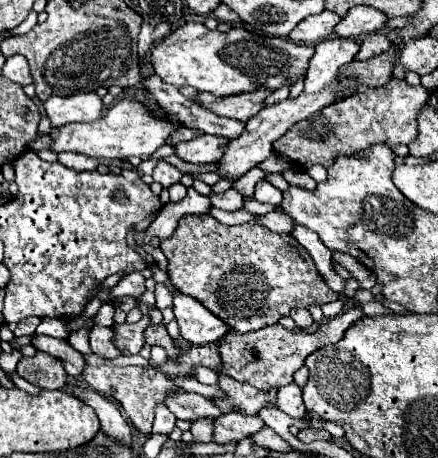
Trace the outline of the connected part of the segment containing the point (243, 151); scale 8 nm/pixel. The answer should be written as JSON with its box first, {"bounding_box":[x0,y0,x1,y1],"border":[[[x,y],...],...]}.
{"bounding_box":[218,84,342,178],"border":[[[334,84],[330,88],[324,88],[322,92],[316,92],[316,94],[300,94],[296,100],[284,100],[284,102],[278,102],[274,106],[268,106],[268,108],[262,108],[256,116],[252,116],[248,122],[246,122],[246,130],[242,132],[240,138],[236,140],[230,140],[224,156],[218,160],[220,162],[220,176],[222,178],[240,178],[242,174],[246,174],[250,168],[254,168],[256,164],[260,164],[262,160],[266,160],[270,154],[272,154],[272,142],[278,140],[292,124],[312,116],[314,112],[318,112],[320,108],[328,106],[334,102],[334,96],[336,92],[340,90],[342,84]]]}

